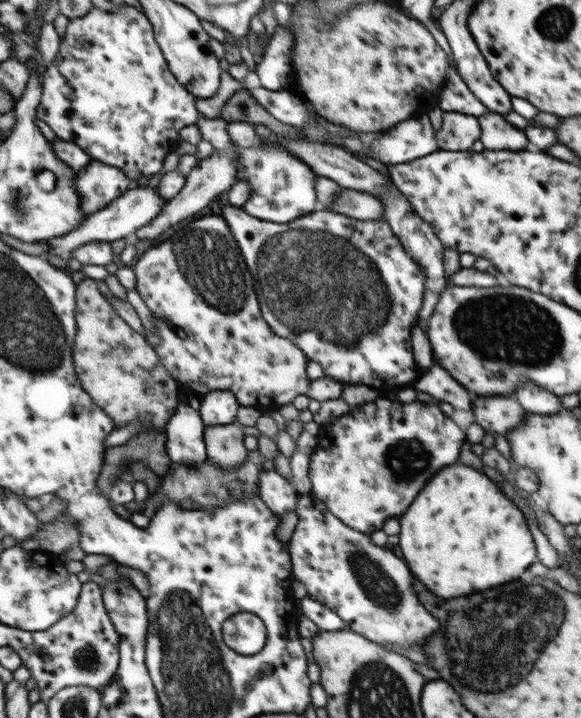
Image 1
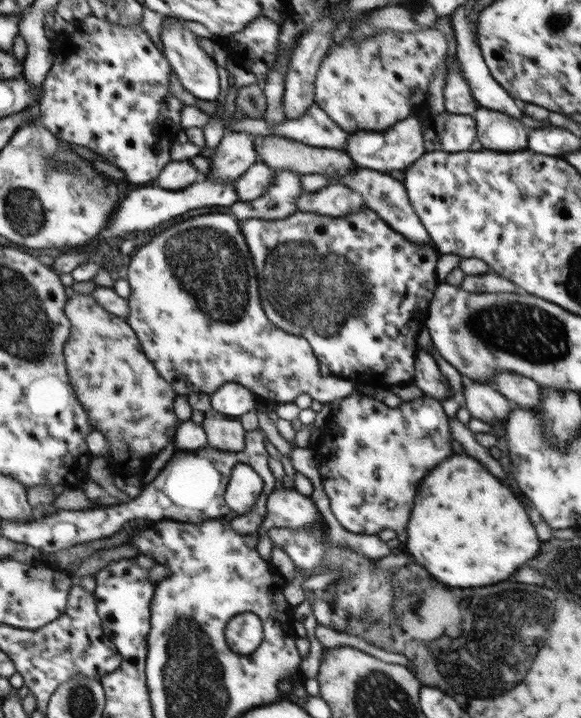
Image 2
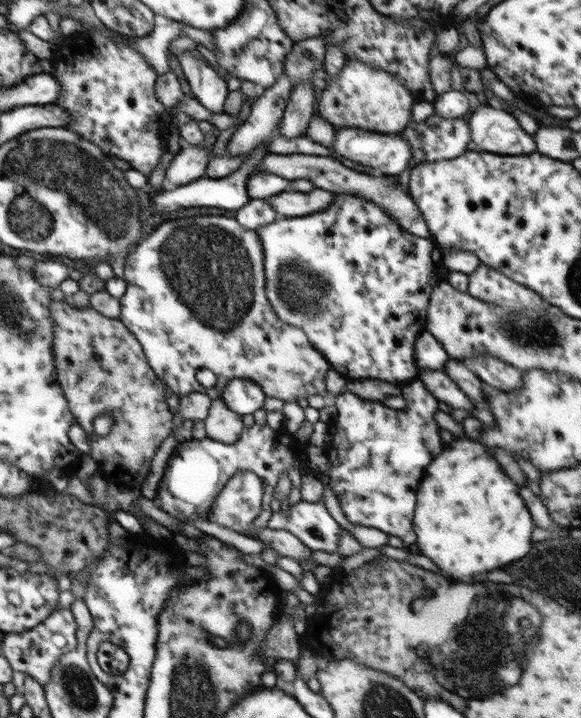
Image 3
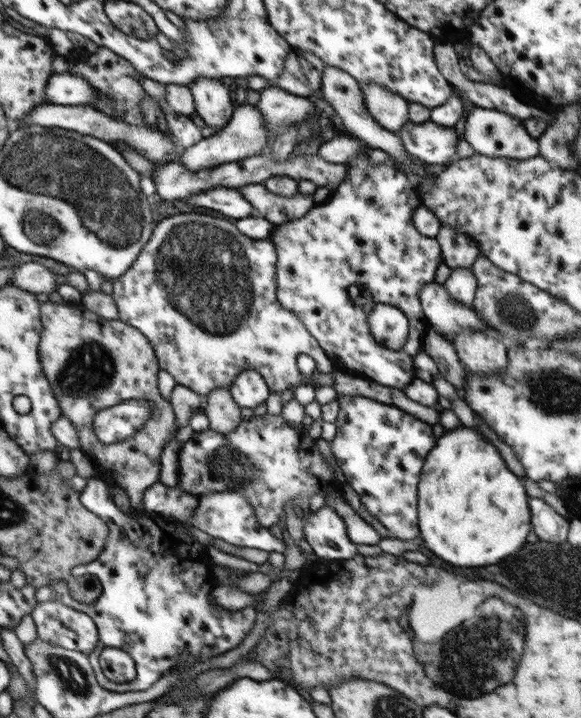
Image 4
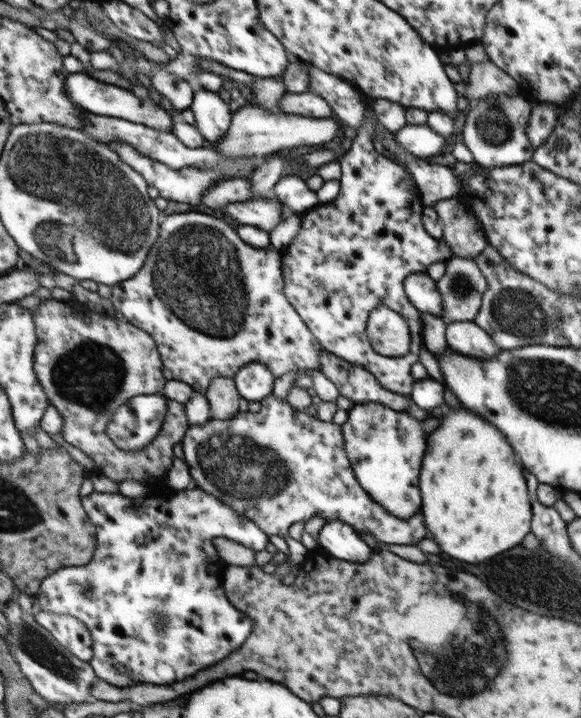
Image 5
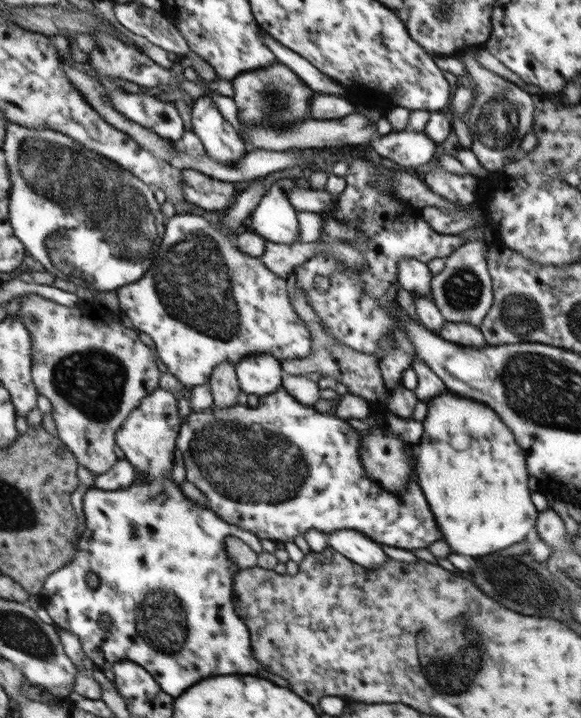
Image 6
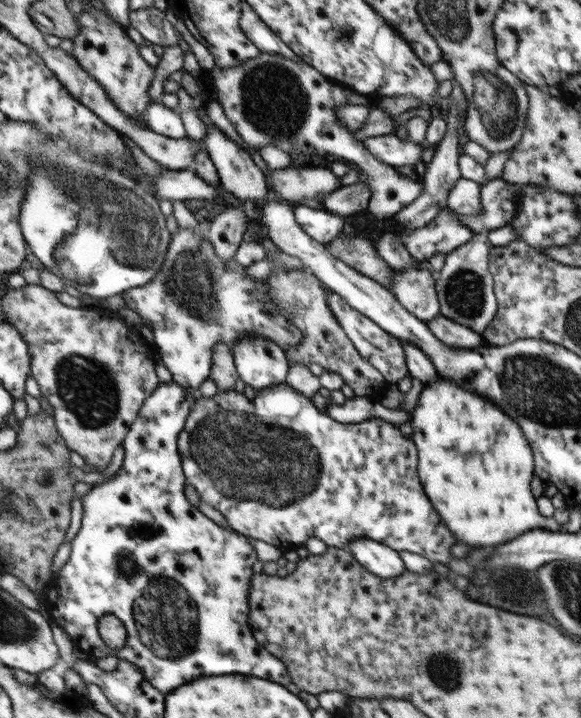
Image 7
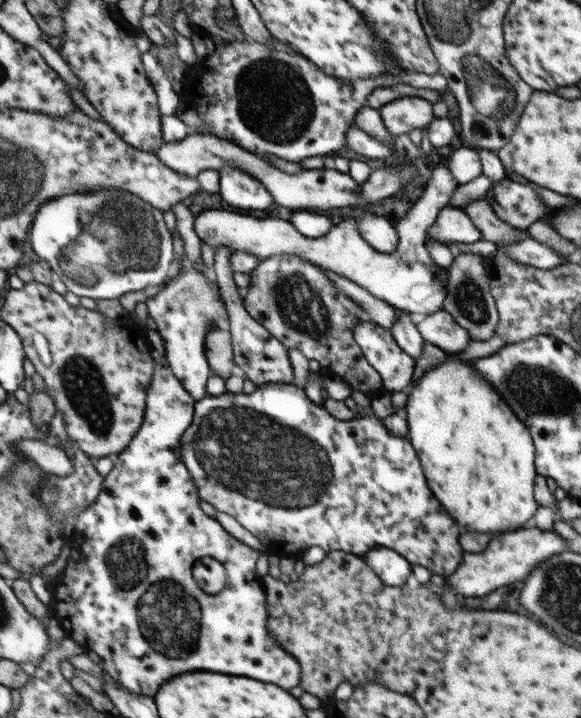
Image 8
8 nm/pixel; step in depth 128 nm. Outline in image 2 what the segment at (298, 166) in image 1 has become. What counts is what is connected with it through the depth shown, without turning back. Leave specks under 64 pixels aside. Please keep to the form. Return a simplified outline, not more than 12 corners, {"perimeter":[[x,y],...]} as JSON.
{"perimeter":[[273,170],[257,200],[236,202],[238,220],[284,220],[306,194],[298,171]]}

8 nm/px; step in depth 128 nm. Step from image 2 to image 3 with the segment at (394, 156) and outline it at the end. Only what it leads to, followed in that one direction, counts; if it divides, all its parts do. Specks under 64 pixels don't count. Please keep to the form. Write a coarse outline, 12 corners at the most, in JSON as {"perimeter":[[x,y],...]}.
{"perimeter":[[339,129],[337,156],[398,176],[415,163],[400,133]]}

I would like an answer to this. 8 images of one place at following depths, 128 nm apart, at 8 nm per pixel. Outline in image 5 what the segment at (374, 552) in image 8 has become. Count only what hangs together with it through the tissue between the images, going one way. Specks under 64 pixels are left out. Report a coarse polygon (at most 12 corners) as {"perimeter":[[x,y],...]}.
{"perimeter":[[340,519],[325,521],[318,542],[325,556],[366,562],[373,552]]}

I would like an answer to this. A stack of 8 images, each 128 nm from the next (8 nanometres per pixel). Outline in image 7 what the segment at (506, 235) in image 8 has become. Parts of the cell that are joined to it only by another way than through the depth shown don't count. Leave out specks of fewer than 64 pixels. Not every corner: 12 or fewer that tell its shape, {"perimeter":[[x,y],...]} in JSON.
{"perimeter":[[460,178],[447,206],[462,215],[481,211],[481,185]]}

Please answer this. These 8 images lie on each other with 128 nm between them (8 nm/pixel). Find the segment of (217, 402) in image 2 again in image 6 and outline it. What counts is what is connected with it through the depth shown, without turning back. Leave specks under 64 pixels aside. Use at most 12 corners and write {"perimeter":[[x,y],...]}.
{"perimeter":[[252,354],[235,365],[239,387],[266,396],[282,387],[272,354]]}

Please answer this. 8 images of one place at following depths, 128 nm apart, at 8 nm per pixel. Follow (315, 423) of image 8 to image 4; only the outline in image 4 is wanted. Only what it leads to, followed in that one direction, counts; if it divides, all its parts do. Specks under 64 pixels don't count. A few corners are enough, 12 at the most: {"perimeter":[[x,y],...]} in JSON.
{"perimeter":[[252,416],[195,432],[178,487],[197,498],[246,487],[258,522],[330,491],[334,468],[302,424]]}

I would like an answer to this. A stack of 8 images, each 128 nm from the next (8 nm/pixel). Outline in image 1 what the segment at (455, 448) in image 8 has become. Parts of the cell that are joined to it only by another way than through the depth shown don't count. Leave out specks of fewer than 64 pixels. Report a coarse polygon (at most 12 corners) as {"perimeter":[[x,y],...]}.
{"perimeter":[[440,470],[400,518],[442,600],[537,562],[524,512],[484,474]]}

